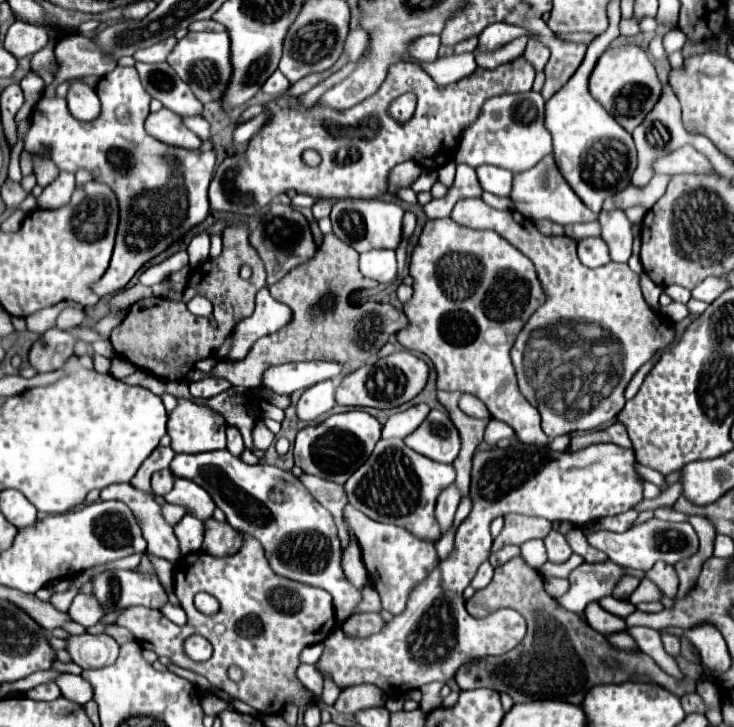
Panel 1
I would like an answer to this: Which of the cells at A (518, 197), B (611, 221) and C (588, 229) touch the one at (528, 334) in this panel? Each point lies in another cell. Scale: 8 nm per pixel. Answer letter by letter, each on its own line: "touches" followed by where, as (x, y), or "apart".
A: touches (523, 215)
B: touches (618, 262)
C: touches (570, 237)

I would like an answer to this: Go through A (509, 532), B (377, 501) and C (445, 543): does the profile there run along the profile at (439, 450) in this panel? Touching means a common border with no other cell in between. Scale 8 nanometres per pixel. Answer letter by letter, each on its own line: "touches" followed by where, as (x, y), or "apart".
A: apart
B: touches (424, 454)
C: apart

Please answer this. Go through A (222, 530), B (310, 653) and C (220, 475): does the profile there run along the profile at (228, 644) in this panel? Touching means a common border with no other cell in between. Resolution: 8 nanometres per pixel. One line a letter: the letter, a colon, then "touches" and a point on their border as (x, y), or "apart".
A: touches (224, 556)
B: touches (305, 647)
C: touches (292, 578)

